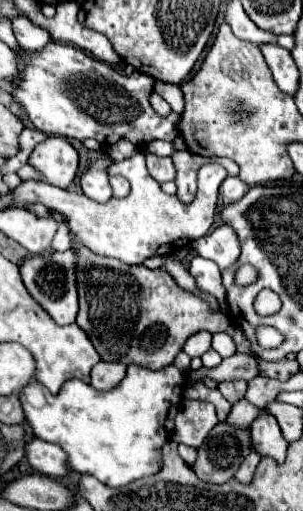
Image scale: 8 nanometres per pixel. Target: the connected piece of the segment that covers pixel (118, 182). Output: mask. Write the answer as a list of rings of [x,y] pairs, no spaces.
[[[122,175],[110,177],[110,185],[112,185],[112,191],[114,191],[114,197],[124,197],[124,195],[128,195],[128,191],[130,191],[130,183],[128,183],[128,179],[122,177]]]

